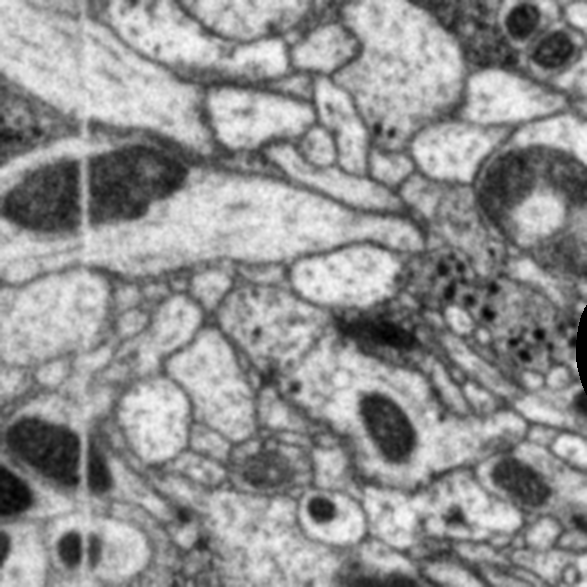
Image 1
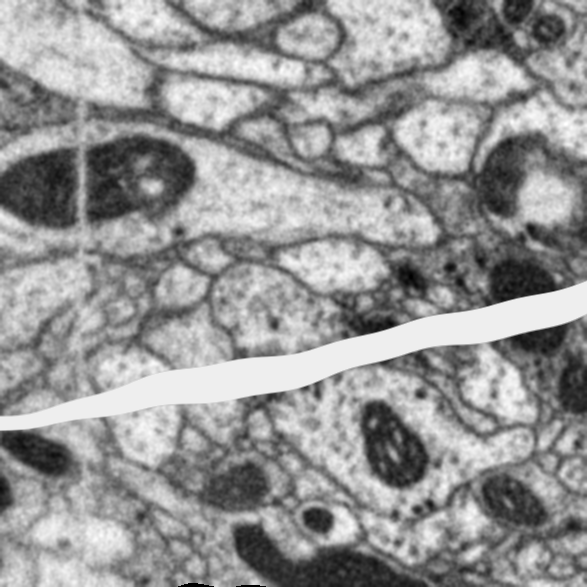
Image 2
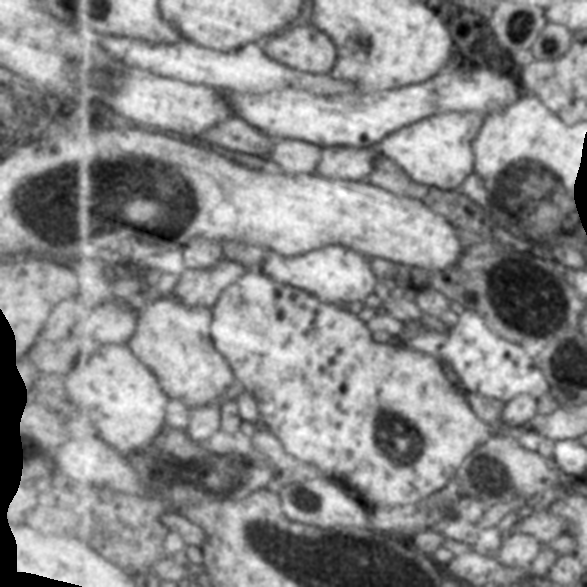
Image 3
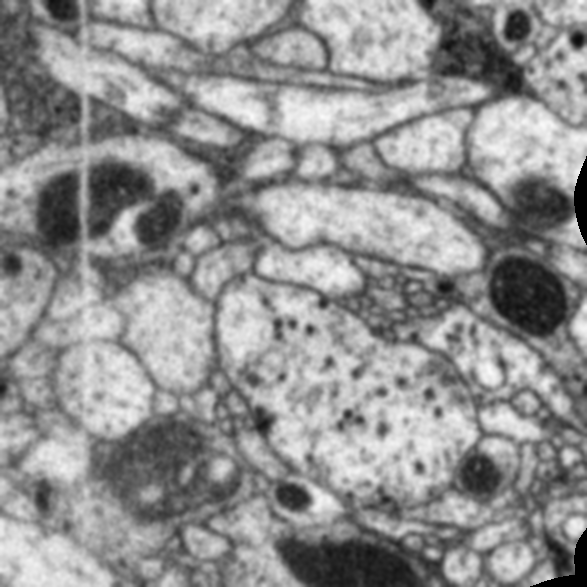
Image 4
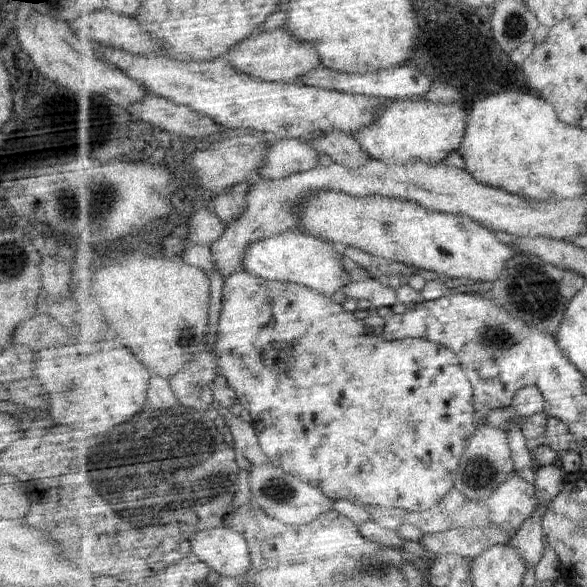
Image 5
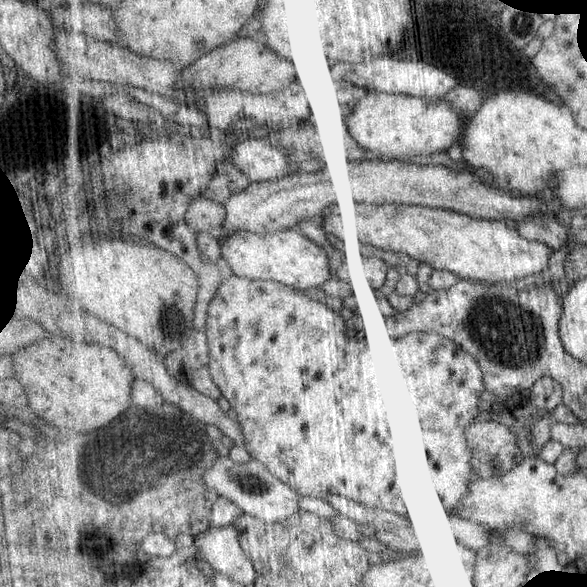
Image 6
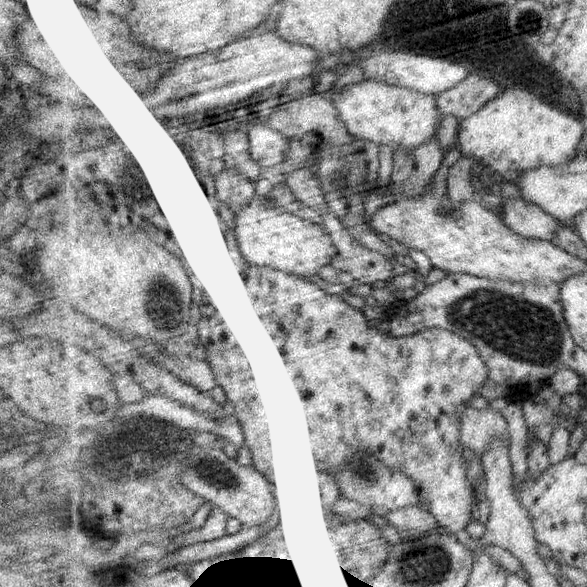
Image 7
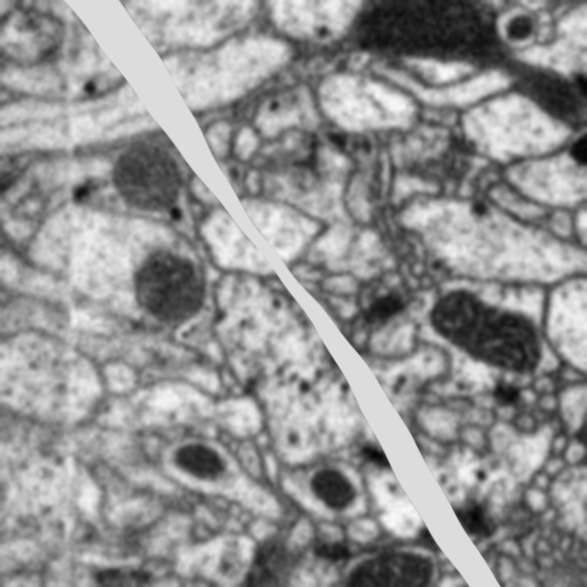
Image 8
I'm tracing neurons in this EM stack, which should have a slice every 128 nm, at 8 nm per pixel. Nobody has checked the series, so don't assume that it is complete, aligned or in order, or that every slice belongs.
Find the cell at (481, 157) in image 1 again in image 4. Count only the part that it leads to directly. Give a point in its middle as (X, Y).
(438, 144)

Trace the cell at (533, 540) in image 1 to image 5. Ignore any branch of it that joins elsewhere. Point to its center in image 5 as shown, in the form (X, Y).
(499, 572)

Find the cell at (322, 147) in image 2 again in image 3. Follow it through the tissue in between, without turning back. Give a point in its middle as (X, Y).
(295, 157)

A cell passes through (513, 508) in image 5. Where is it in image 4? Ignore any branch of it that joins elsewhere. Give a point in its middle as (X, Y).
(453, 508)

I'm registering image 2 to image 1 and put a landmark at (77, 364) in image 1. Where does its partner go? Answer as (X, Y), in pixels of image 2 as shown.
(74, 351)

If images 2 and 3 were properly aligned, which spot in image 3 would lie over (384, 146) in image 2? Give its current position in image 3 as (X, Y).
(386, 157)

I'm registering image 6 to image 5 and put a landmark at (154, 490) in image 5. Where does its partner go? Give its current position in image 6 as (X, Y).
(145, 492)

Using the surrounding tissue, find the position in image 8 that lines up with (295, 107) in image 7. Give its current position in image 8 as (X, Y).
(290, 107)

